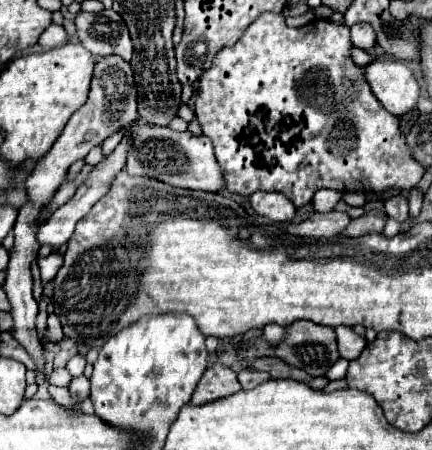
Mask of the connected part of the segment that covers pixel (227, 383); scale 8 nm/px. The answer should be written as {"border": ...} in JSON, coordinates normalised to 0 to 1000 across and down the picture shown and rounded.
{"border":[[[495,809],[491,818],[481,818],[468,836],[468,844],[458,849],[458,862],[444,876],[440,898],[463,902],[463,898],[481,898],[495,893],[505,884],[546,876],[556,862],[556,849],[546,840],[546,827],[514,813],[514,809]]]}

